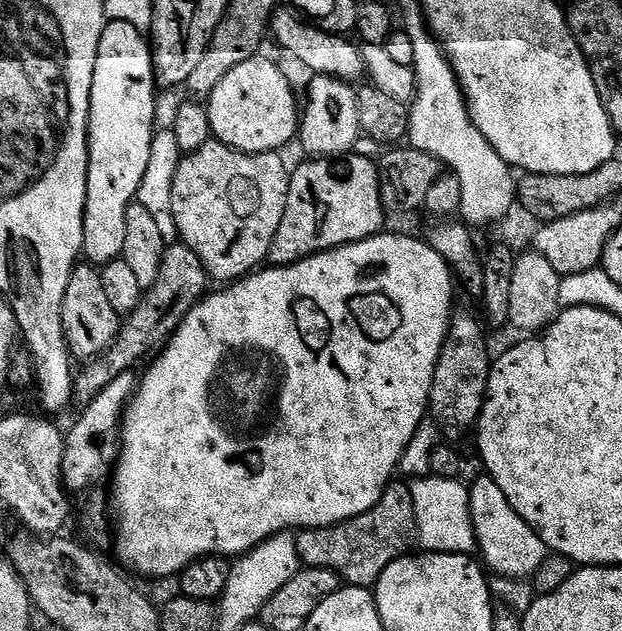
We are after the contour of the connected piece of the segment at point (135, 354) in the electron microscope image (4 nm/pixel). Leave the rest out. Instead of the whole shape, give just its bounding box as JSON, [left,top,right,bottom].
[74,241,208,405]

